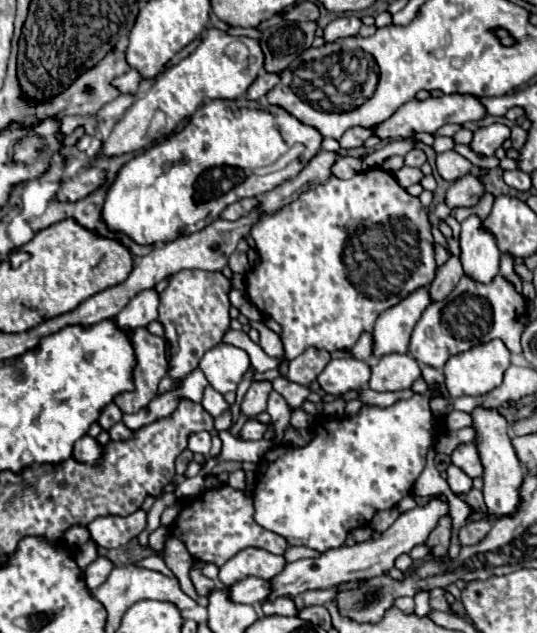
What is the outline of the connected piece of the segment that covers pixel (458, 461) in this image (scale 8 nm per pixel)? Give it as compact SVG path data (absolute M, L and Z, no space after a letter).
M462 443L462 445L458 445L452 451L450 459L452 459L452 463L456 467L460 467L472 479L482 475L482 463L480 463L480 457L478 457L478 451L476 451L474 443Z

